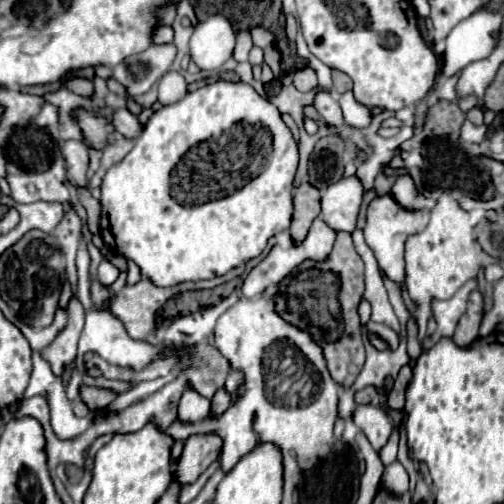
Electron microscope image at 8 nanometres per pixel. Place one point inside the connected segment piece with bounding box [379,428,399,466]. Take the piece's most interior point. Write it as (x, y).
(388, 453)

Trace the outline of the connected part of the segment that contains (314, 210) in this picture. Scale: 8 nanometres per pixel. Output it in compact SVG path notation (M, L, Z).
M309 182L301 184L295 194L293 194L293 202L295 202L295 212L293 212L293 222L291 222L291 236L295 242L305 240L307 230L313 222L313 218L319 216L321 212L321 204L319 204L321 196L319 190L315 186L311 186Z

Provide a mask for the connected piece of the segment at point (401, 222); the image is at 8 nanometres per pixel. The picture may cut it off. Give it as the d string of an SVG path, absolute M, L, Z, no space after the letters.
M389 196L375 198L367 208L367 226L363 232L379 268L387 270L387 252L403 252L405 238L411 234L407 226L407 210L397 206Z

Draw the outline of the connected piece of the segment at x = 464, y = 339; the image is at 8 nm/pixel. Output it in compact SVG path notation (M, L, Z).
M473 290L467 302L467 312L459 320L459 346L469 346L477 340L479 322L483 318L483 296L479 290Z

